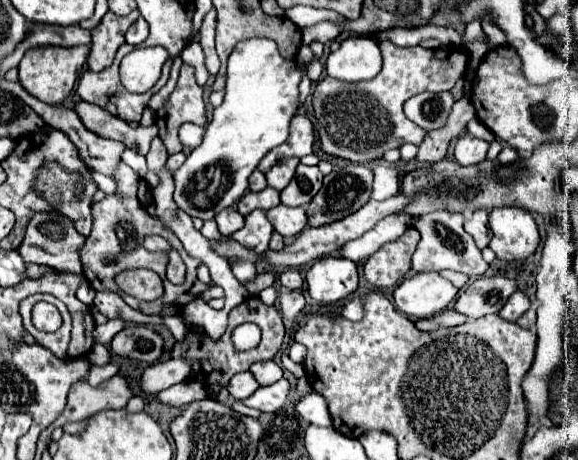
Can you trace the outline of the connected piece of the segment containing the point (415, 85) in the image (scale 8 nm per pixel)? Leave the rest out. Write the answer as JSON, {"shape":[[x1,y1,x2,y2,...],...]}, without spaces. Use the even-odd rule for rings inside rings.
{"shape":[[381,42,379,48,383,54,383,70,375,78,371,78,367,82,359,82,359,86,357,86,357,84,349,84,349,82,341,82,341,80,325,76,315,86,313,110,315,110,315,120,317,120,317,140,319,140,319,148,331,158,343,158,353,164,365,164,365,162,381,160,387,150,399,148,405,142,421,144,427,132,421,130,417,124,413,124,403,114,403,102,425,90,429,90,429,92,451,90,455,86,455,82,459,78,463,78,467,62,469,62,469,54,465,52,463,46,441,46,437,50,427,50,421,46,401,48,401,46,393,46,393,42],[371,96,381,106,371,106]]}

